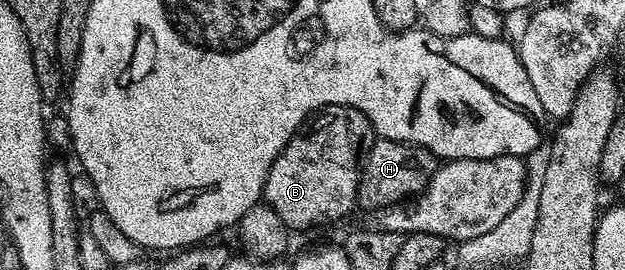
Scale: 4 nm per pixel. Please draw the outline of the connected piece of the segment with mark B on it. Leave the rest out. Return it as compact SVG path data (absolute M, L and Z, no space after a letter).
M345 105L319 110L291 137L278 159L274 159L270 175L266 175L263 200L278 211L292 231L342 220L351 209L357 208L360 167L373 140L372 124L362 111Z

